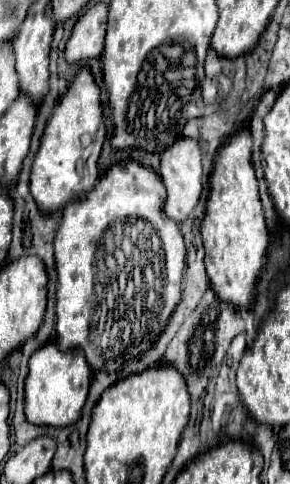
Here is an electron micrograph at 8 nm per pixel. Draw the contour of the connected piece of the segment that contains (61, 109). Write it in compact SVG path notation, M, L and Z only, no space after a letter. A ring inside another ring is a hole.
M83 67L83 69L79 69L75 81L67 87L65 95L57 101L53 115L49 117L49 121L45 125L39 151L31 165L29 187L31 187L31 195L33 195L35 203L39 205L39 209L43 209L43 213L61 209L63 205L67 205L67 201L73 201L75 197L81 197L83 193L89 193L93 189L95 181L99 179L97 159L101 155L105 137L107 137L107 125L105 125L105 117L103 117L103 109L101 109L101 89L97 87L97 83L93 79L91 67Z

